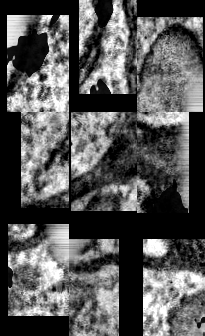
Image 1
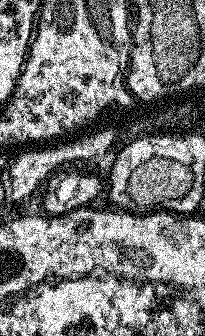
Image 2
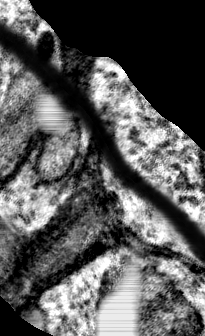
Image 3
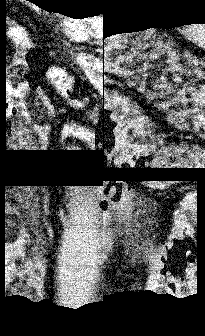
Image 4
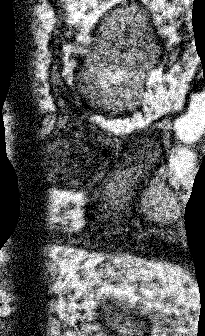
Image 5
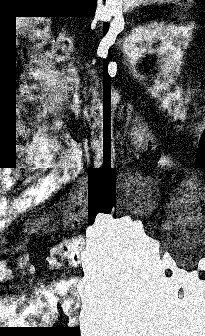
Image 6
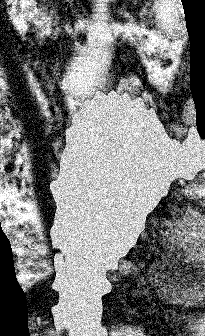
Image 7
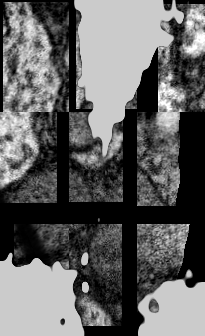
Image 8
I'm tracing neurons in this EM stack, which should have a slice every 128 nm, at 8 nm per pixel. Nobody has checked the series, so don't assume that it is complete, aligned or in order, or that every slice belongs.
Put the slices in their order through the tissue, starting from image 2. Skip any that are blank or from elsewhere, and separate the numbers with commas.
2, 4, 3, 1, 5, 6, 8, 7

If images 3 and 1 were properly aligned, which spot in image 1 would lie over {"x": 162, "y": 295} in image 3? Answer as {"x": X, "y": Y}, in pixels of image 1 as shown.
{"x": 156, "y": 60}

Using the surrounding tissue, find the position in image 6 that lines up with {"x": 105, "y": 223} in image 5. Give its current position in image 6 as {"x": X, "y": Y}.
{"x": 178, "y": 240}

